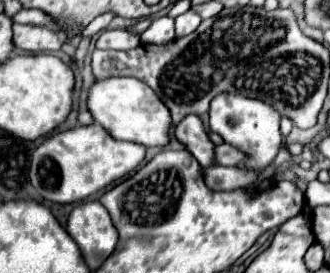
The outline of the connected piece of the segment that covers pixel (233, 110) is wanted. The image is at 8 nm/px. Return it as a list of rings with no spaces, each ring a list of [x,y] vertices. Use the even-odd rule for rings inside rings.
[[[222,93],[210,103],[210,131],[218,133],[224,143],[248,155],[236,165],[244,171],[264,171],[276,159],[282,145],[280,117],[278,113],[274,113],[274,107],[266,105],[264,101],[248,99],[234,93]]]

